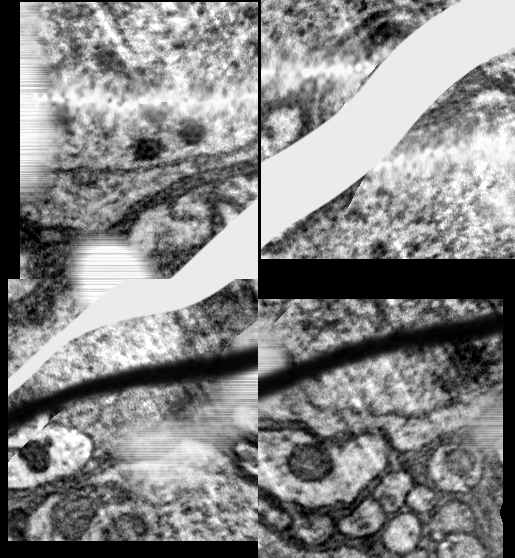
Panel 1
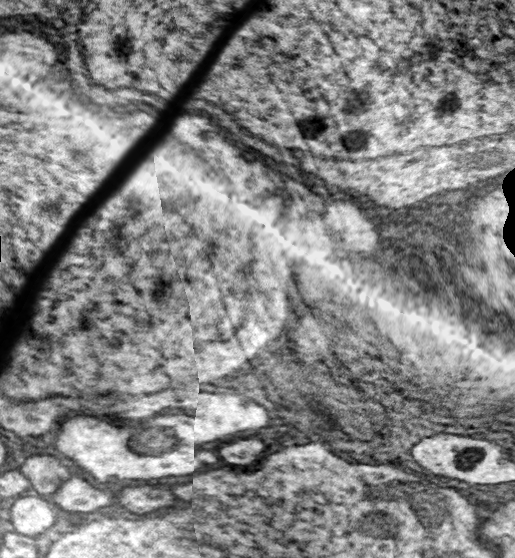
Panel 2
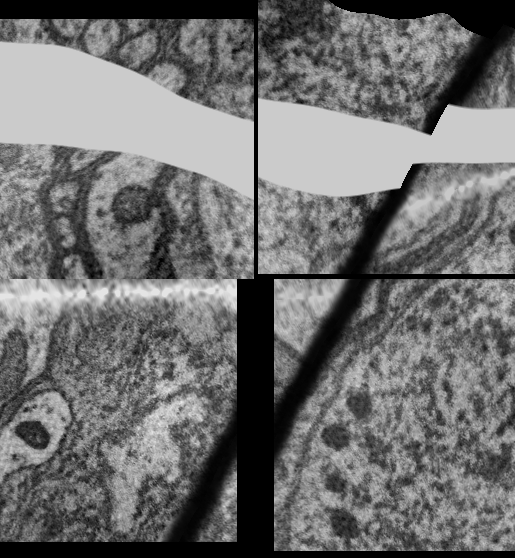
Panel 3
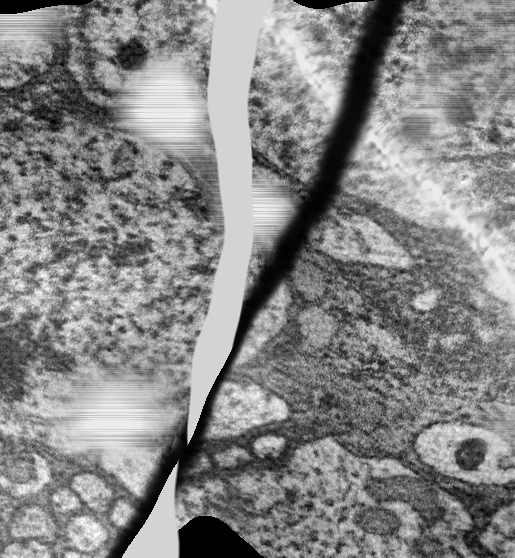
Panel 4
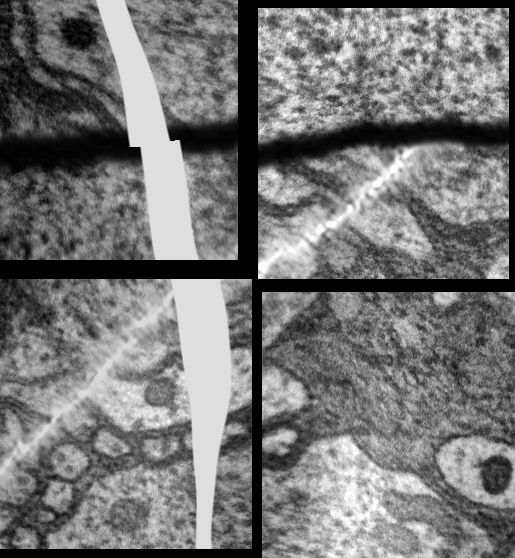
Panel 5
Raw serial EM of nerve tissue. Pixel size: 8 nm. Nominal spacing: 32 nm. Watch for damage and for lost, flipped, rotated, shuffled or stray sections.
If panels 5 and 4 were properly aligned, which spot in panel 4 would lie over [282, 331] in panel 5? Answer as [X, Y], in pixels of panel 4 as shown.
[258, 354]

